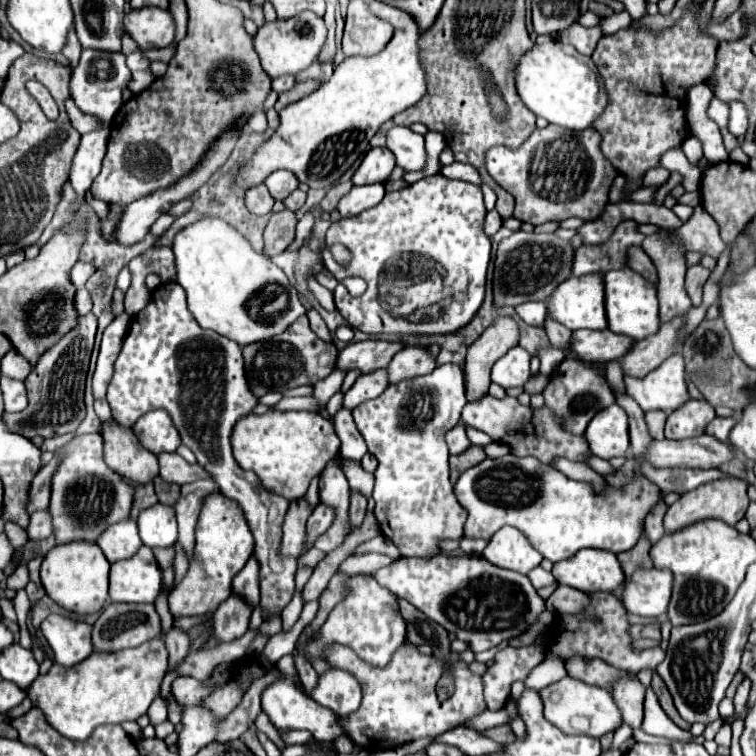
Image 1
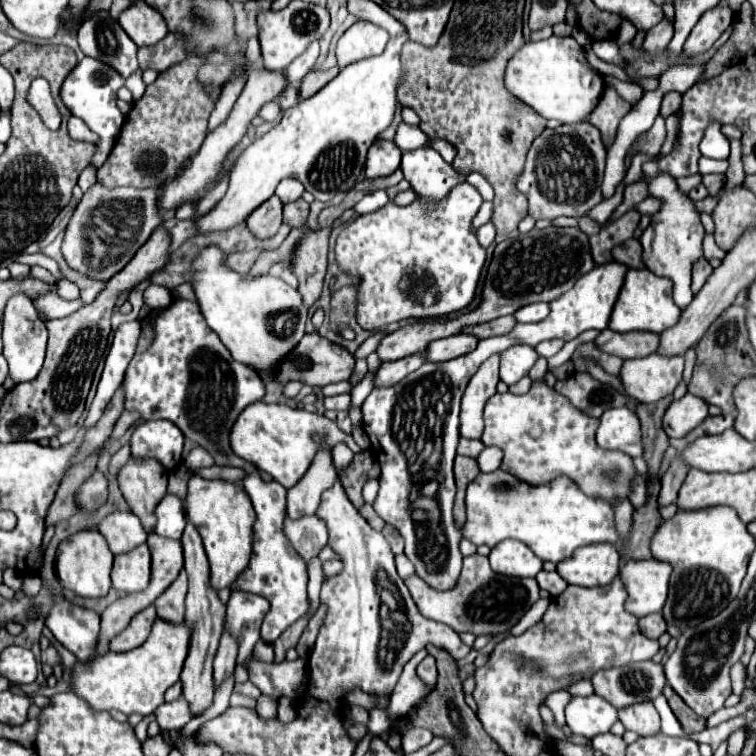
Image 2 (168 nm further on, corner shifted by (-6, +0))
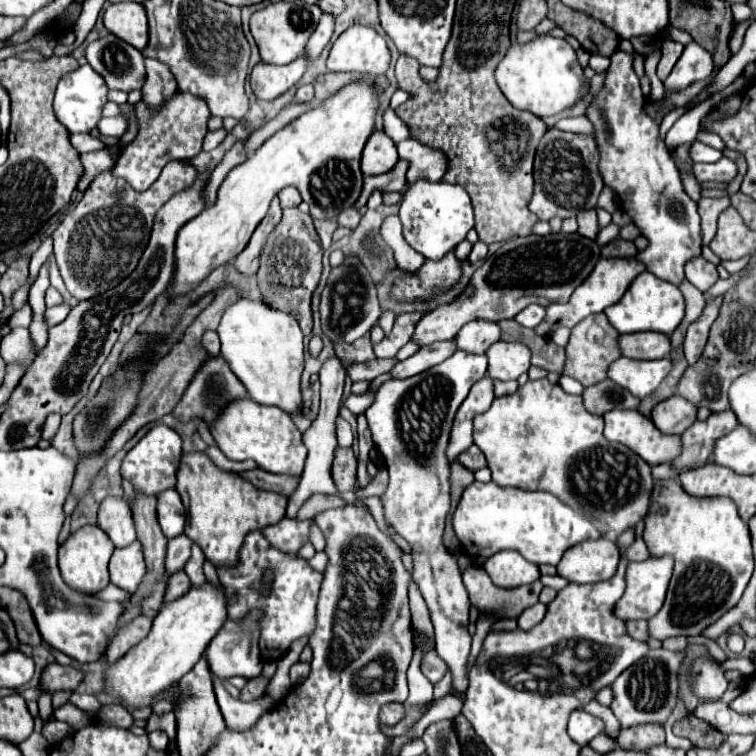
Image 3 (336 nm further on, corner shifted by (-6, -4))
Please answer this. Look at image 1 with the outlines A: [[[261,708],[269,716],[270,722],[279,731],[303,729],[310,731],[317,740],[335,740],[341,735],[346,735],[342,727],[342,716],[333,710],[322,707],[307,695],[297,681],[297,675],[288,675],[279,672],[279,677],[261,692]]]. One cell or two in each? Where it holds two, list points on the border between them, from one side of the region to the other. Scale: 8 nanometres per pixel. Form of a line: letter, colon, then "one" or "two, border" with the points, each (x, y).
A: one

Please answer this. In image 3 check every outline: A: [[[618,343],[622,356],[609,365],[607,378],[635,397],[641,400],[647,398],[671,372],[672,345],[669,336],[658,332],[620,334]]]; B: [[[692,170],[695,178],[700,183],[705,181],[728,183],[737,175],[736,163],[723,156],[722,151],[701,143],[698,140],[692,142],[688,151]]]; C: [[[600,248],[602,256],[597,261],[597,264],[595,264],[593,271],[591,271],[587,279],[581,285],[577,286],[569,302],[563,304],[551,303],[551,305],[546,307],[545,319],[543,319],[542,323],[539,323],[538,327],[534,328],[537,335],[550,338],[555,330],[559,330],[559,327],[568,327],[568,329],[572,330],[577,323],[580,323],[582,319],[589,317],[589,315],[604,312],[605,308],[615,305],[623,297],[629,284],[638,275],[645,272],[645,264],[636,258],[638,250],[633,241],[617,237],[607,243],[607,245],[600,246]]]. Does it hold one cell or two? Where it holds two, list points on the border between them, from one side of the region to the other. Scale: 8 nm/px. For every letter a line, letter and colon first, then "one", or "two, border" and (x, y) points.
A: two, border (622, 356), (638, 359), (669, 357)
B: two, border (723, 156), (713, 162), (696, 162), (691, 164)
C: two, border (602, 257), (619, 256), (635, 257)

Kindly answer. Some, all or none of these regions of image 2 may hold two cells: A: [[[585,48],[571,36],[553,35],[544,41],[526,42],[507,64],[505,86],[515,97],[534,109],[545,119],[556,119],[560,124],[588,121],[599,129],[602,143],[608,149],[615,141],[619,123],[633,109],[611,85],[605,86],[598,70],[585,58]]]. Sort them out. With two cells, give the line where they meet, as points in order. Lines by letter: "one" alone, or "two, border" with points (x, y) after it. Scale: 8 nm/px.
A: two, border (606, 86), (596, 106), (588, 115), (588, 120)

